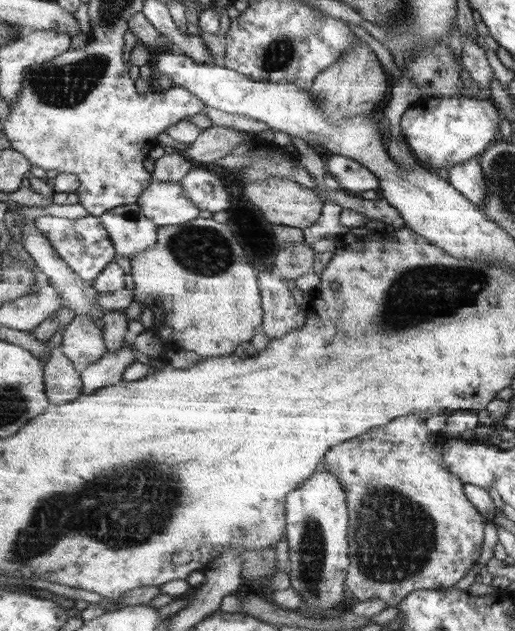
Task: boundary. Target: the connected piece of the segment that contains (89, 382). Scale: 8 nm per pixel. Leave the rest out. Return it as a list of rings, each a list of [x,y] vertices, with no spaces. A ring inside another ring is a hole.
[[[123,347],[121,352],[108,352],[99,362],[81,369],[83,394],[93,394],[99,389],[115,386],[124,380],[127,366],[135,362],[131,347]]]

